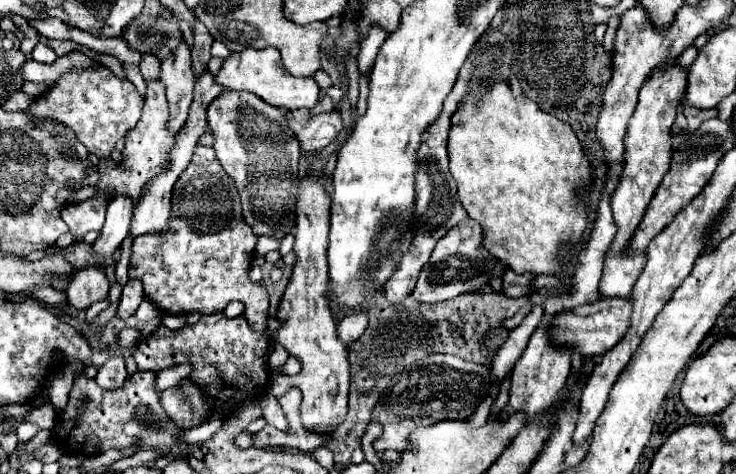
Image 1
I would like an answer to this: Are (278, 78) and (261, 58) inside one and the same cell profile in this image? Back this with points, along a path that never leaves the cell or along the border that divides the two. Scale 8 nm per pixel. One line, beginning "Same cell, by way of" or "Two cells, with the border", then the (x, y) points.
Same cell, by way of (266, 68)

